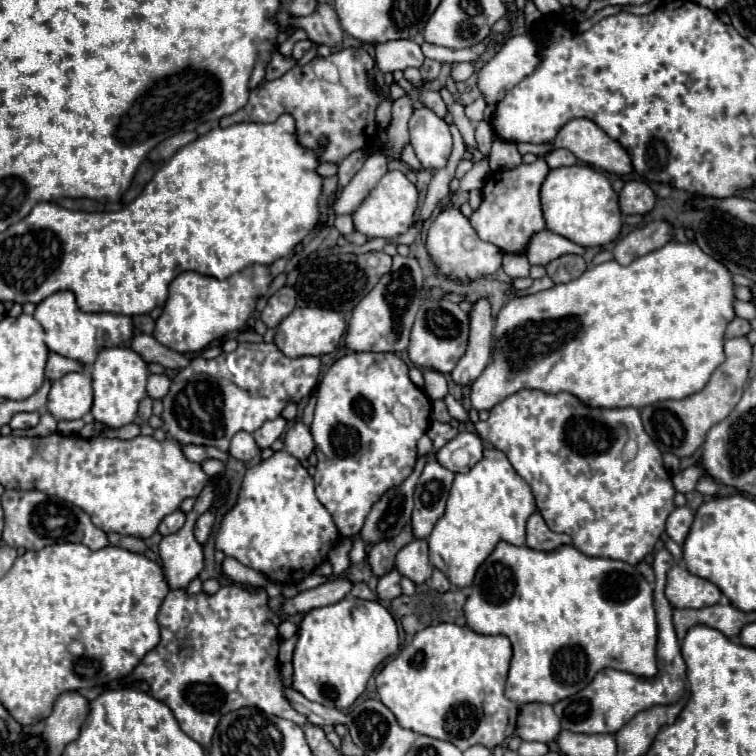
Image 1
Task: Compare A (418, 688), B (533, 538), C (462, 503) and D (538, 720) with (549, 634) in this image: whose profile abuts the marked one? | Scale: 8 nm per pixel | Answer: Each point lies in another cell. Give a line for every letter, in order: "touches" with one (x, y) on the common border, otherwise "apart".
A: touches (509, 662)
B: touches (547, 550)
C: touches (491, 553)
D: touches (537, 701)

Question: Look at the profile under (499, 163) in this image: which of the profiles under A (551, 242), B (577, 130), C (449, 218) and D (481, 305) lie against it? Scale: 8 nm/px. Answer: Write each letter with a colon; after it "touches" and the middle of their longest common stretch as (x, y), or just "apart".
A: apart
B: touches (517, 149)
C: apart
D: apart

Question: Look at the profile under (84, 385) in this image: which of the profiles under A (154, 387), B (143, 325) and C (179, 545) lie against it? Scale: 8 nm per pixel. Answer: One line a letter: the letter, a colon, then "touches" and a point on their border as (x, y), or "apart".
A: apart
B: apart
C: apart

